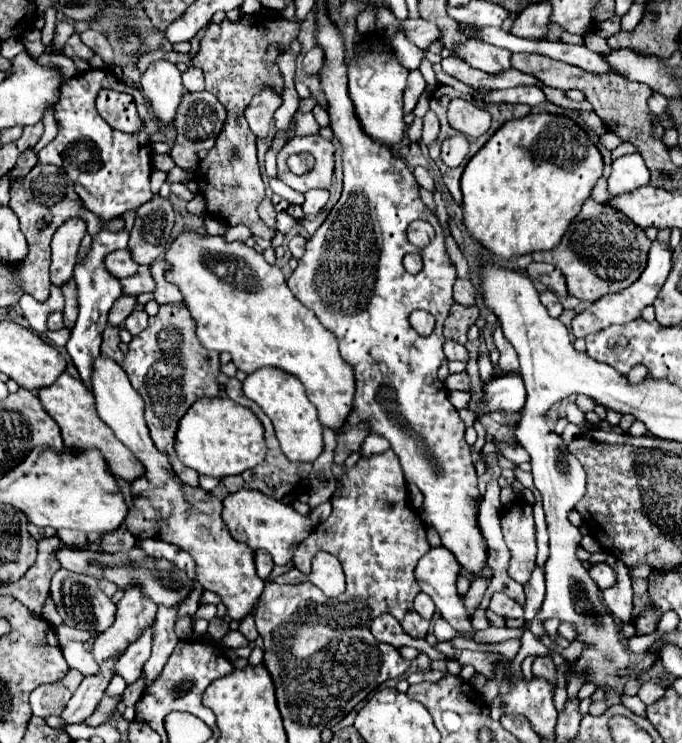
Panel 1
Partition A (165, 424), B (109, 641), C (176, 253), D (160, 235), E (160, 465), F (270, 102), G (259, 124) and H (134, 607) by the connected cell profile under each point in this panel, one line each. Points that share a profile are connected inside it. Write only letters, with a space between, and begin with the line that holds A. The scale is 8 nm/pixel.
A
B H
C
D
E
F G

